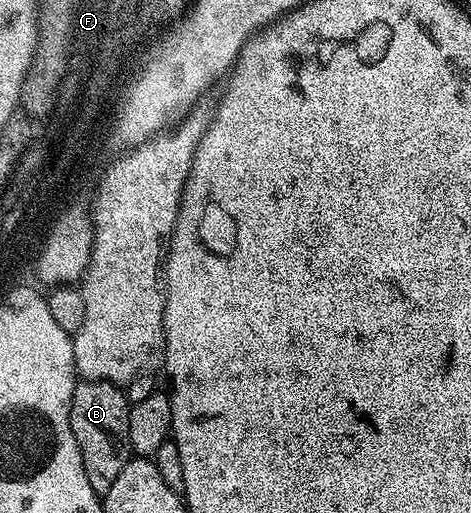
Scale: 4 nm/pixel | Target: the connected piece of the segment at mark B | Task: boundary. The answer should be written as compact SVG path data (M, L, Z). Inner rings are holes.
M86 379L78 382L73 389L69 406L71 433L75 433L87 481L91 489L95 489L95 493L102 497L108 493L111 485L115 485L119 473L123 473L123 465L127 465L131 458L133 446L129 436L130 406L129 398L116 383Z

